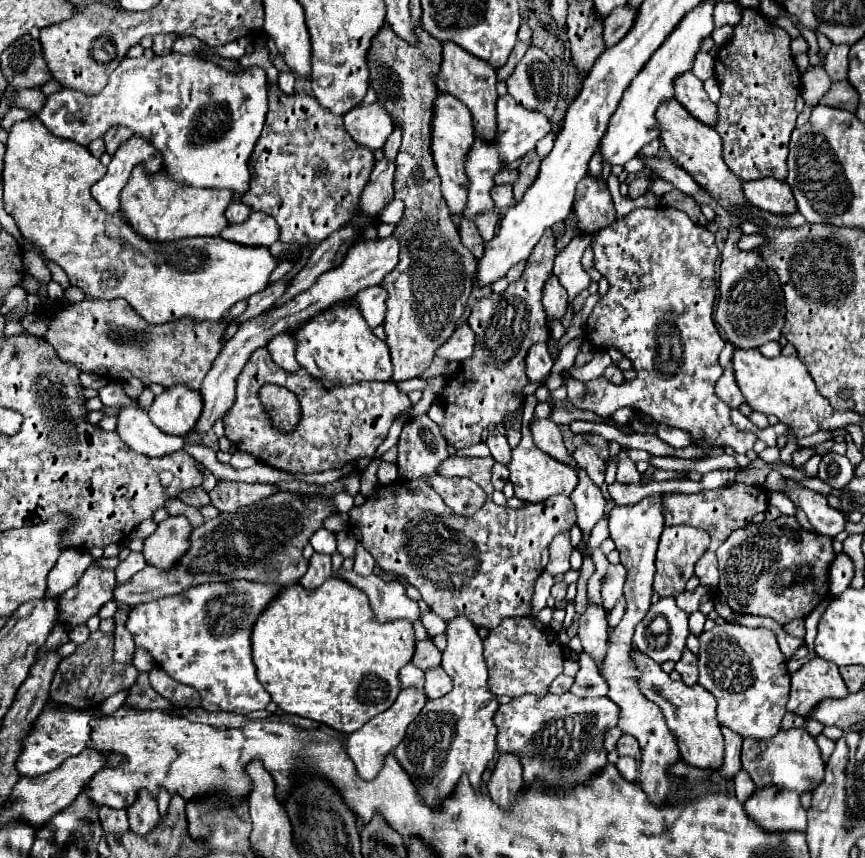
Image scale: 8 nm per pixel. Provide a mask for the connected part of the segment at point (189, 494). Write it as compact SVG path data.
M196 488L196 490L184 490L180 494L180 500L188 506L194 506L194 508L202 508L202 506L208 506L208 494L202 490L202 488Z

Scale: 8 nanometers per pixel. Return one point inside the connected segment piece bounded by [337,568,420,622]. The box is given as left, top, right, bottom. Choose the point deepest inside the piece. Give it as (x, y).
(389, 602)

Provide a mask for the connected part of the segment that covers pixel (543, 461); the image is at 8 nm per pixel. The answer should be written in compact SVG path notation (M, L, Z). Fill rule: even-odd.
M534 394L525 397L525 407L522 418L522 442L512 450L512 462L508 464L510 470L510 482L514 484L514 496L518 500L524 500L526 504L536 504L542 502L554 494L564 494L570 496L570 492L576 488L578 484L578 476L576 470L572 466L566 466L562 462L552 460L548 454L544 454L542 450L536 448L536 444L532 442L532 434L530 434L530 424L533 420L533 413L538 401Z

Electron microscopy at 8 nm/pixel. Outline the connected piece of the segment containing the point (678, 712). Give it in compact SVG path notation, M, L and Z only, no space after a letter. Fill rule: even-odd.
M634 650L632 658L636 660L640 670L640 690L648 700L660 706L668 728L674 732L678 740L682 760L694 768L718 770L720 764L724 764L724 742L722 742L720 724L716 720L716 698L708 690L704 690L700 684L690 688L680 680L678 682L670 680L670 676L646 654L640 654Z

